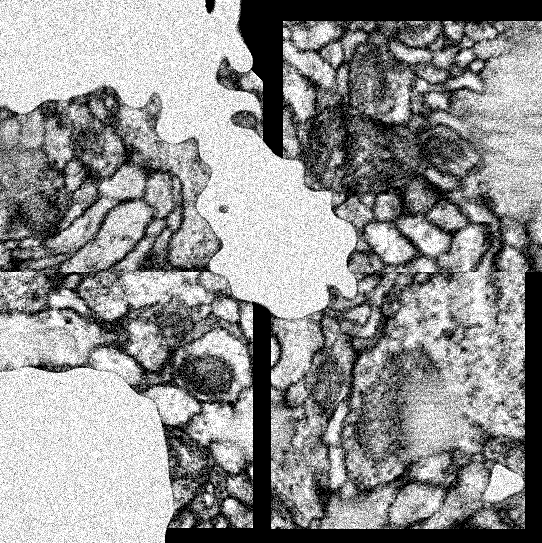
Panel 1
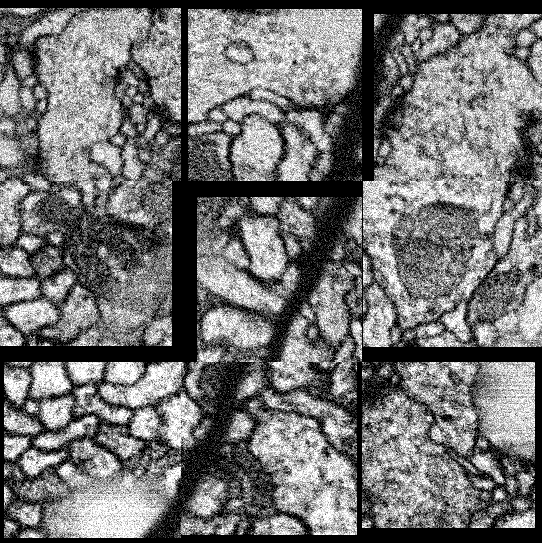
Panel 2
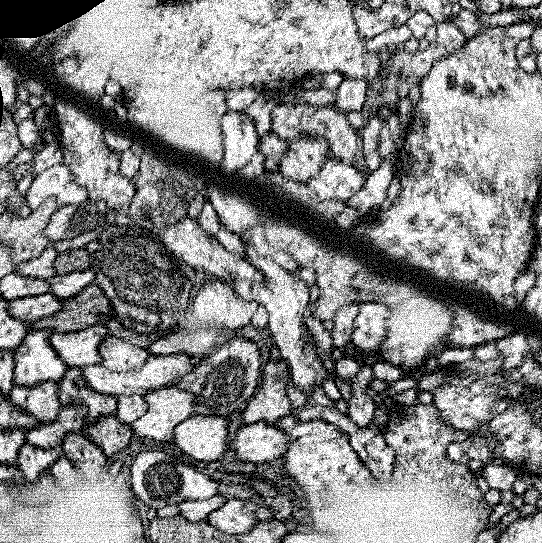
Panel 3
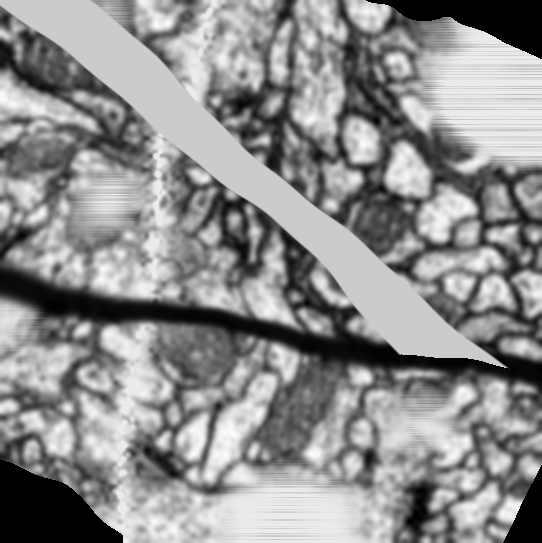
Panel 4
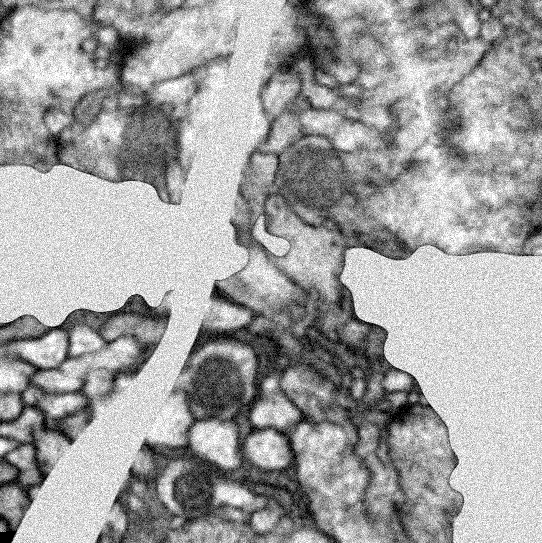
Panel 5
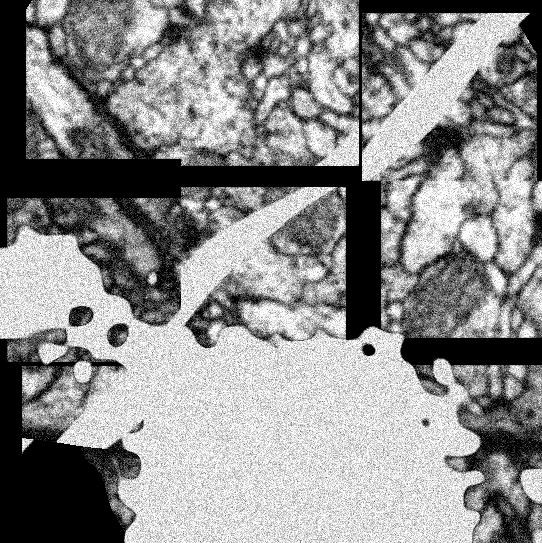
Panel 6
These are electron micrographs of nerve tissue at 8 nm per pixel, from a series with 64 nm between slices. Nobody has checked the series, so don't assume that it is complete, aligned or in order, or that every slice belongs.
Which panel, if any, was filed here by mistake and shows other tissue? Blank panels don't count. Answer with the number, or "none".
none

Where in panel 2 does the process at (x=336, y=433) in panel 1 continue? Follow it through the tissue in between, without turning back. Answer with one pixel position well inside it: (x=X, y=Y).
(x=455, y=322)

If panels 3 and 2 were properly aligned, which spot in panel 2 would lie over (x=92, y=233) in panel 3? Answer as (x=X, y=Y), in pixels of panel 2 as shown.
(x=62, y=230)

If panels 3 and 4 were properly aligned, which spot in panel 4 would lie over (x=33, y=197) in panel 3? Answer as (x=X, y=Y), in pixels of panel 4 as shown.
(x=464, y=449)

